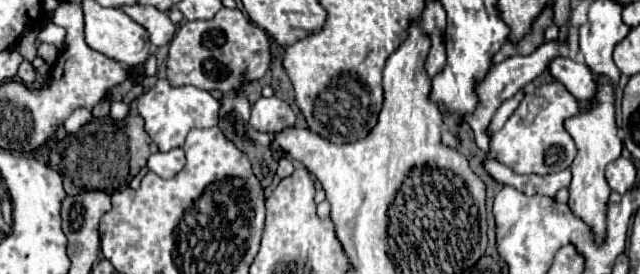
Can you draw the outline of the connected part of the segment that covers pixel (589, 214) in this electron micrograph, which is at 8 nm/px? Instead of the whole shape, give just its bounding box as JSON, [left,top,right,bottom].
[564,77,622,245]

